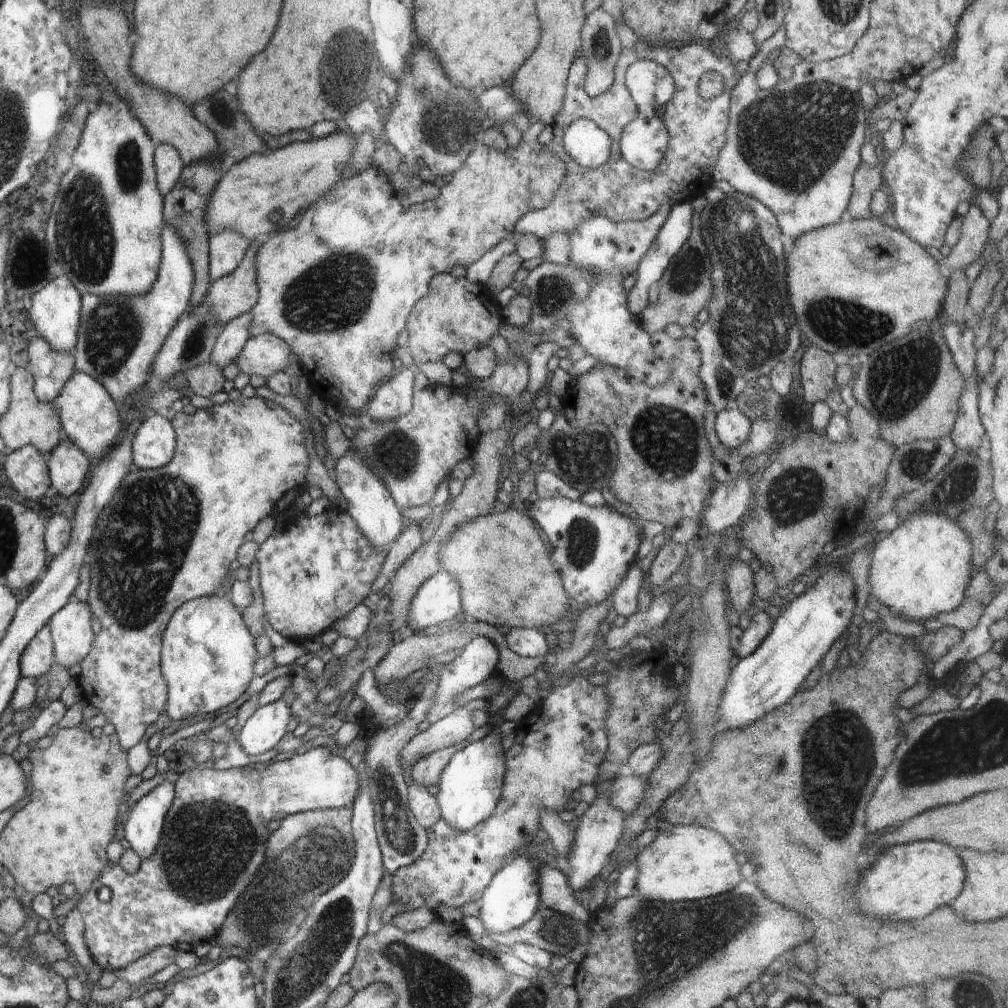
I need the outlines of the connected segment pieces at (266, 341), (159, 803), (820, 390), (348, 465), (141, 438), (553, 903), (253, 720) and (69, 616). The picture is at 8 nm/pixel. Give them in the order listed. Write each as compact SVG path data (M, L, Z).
M264 333L250 337L234 362L248 376L256 374L268 379L288 364L290 350L279 336Z
M167 780L144 796L130 812L124 836L141 860L154 858L163 833L164 819L175 797L175 784Z
M807 346L801 358L800 374L804 398L813 404L824 401L834 388L837 366L832 355L821 348Z
M350 448L338 459L334 472L336 472L335 480L340 492L348 502L347 511L352 515L361 533L377 549L388 547L393 540L398 538L402 527L404 527L400 508L396 506L388 487L374 471L367 467L360 453L354 448Z
M162 415L150 416L140 424L133 440L134 464L139 469L166 466L174 456L175 446L171 421Z
M542 863L540 866L539 885L542 906L587 923L592 912L587 905L576 900L567 876L550 864Z
M284 698L258 707L236 736L240 747L252 756L272 750L286 734L291 717Z
M69 600L48 622L55 638L55 658L64 668L80 664L92 650L92 612L88 604Z

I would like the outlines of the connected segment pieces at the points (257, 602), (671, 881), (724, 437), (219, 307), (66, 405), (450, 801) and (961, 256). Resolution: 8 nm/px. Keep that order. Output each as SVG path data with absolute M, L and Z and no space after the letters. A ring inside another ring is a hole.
M255 560L250 566L249 583L253 592L252 602L240 610L241 617L248 627L250 634L257 639L265 635L264 631L264 609L263 609L263 594L259 585L259 568Z
M664 820L656 832L654 841L651 845L640 849L634 861L639 868L636 889L641 892L643 897L664 902L695 901L722 895L738 886L740 881L745 879L740 873L740 865L734 856L736 856L736 850L718 831L708 827L688 826L687 824L676 826Z
M731 406L715 416L716 434L719 442L728 448L740 449L747 441L752 420L743 415L740 409Z
M262 239L251 242L242 262L222 278L211 281L206 302L224 325L244 313L250 313L258 302L257 250Z
M76 371L52 404L63 419L66 438L76 443L80 450L86 451L88 456L96 456L96 458L102 456L121 439L122 420L118 416L118 408L107 387L98 379L92 378L92 375Z
M504 680L502 690L489 699L486 707L488 733L479 741L466 742L458 747L452 755L451 761L442 771L439 778L439 792L437 800L441 818L453 829L459 831L470 830L473 826L485 821L494 812L501 797L503 778L505 773L505 751L502 747L502 734L499 726L502 723L502 714L510 698L512 698L512 686Z
M978 200L970 202L969 209L963 216L959 240L952 246L952 252L938 261L944 271L965 269L980 255L984 254L989 240L990 220L987 219L978 205Z

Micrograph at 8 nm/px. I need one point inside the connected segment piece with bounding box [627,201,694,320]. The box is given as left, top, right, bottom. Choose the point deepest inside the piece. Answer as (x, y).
(677, 227)

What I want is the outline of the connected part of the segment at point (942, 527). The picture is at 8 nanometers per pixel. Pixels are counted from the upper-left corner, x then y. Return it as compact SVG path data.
M940 511L915 512L908 516L908 518L905 518L903 522L900 523L900 526L892 532L879 536L872 543L872 548L874 548L874 552L870 566L869 582L871 587L869 589L869 596L873 595L878 598L878 600L883 602L882 606L888 607L890 610L897 612L899 615L902 614L902 616L906 619L923 622L942 613L949 613L956 610L964 602L964 600L966 600L965 590L967 589L976 568L972 565L972 544L970 543L970 537L968 537L966 531L958 525L957 520L952 520L949 516L946 516Z

